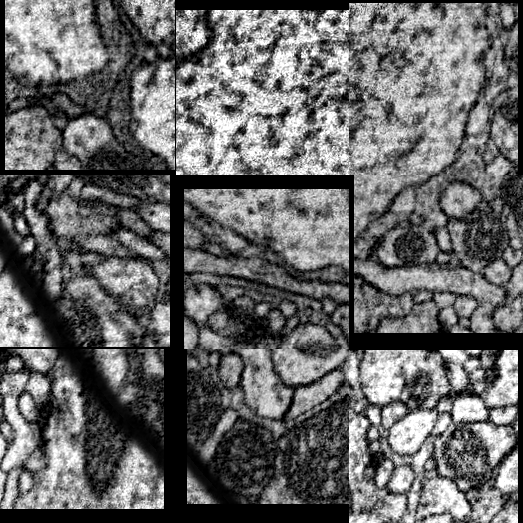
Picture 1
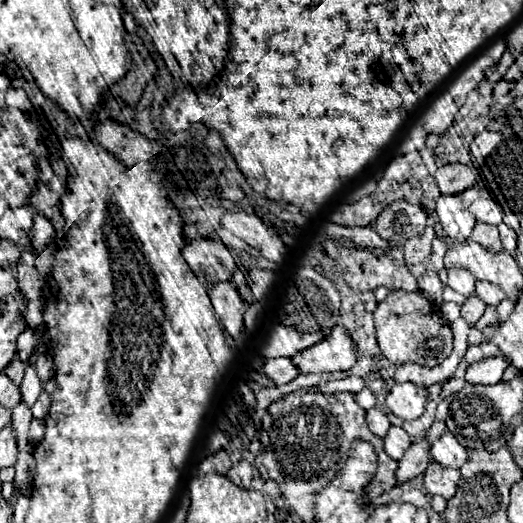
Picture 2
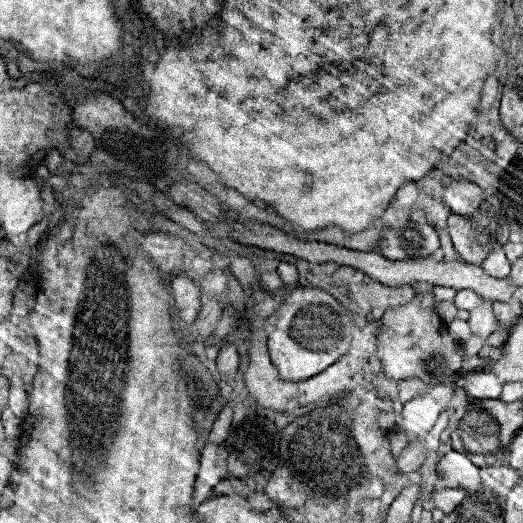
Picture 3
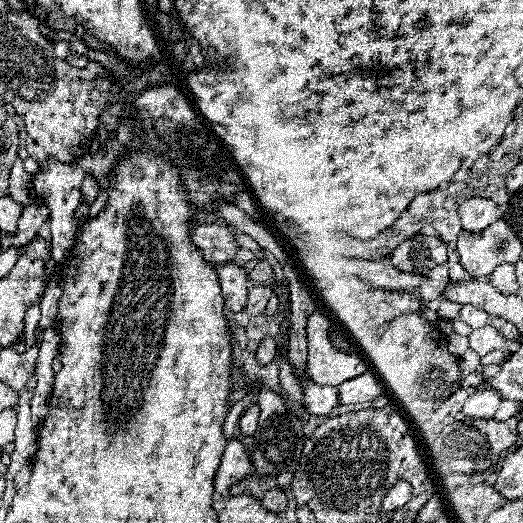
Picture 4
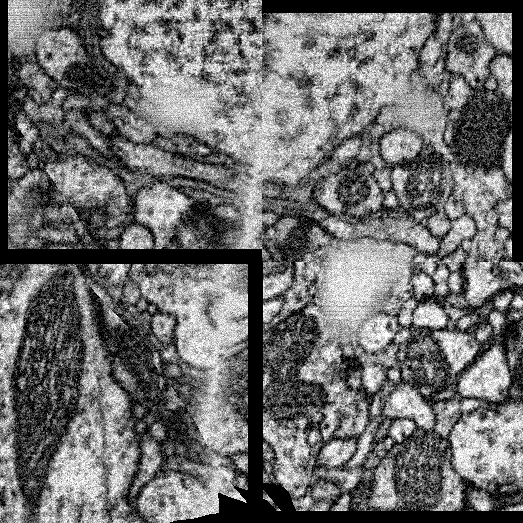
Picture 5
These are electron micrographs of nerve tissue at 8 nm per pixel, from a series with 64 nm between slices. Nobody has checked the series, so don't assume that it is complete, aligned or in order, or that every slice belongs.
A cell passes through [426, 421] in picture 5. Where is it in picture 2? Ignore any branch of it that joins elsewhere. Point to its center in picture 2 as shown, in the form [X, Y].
[447, 451]

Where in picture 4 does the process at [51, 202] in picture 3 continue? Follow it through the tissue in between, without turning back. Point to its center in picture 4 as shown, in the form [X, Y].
[90, 191]

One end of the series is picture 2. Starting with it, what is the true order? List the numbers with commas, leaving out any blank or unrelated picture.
2, 4, 3, 1, 5

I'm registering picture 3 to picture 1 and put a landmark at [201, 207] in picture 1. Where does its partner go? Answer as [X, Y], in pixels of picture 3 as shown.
[205, 165]

